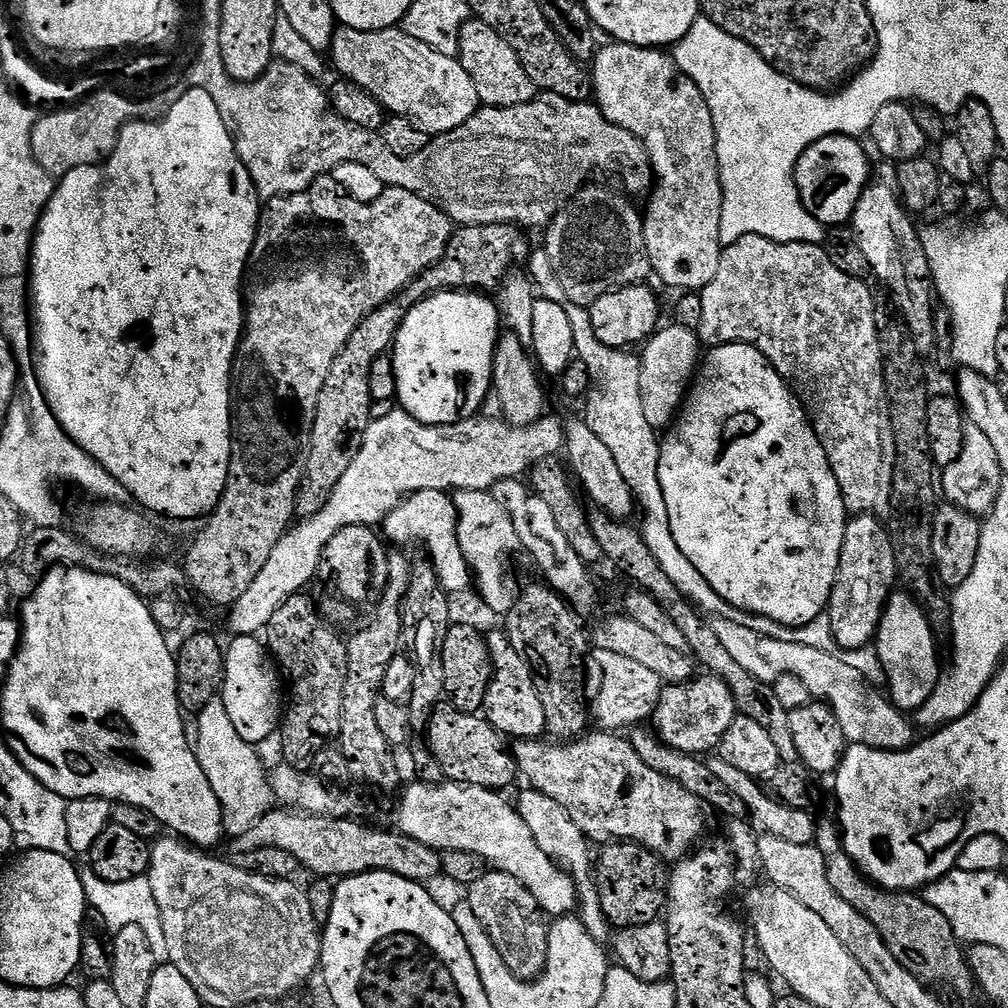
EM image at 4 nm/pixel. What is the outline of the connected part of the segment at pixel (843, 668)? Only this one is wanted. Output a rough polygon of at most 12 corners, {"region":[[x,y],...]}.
{"region":[[713,619],[746,674],[802,678],[849,745],[912,747],[909,717],[836,652]]}

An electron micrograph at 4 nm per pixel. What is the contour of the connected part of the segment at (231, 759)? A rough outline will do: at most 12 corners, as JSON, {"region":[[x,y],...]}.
{"region":[[223,699],[199,709],[196,757],[229,837],[273,807],[269,773]]}

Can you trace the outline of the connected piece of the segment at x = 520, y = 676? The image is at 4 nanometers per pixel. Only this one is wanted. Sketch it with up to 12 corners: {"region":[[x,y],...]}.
{"region":[[488,632],[486,719],[501,736],[538,740],[546,710],[530,666]]}

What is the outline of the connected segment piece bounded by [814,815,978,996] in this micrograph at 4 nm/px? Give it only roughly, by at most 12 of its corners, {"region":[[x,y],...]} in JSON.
{"region":[[839,823],[814,843],[830,886],[925,985],[977,991],[961,941],[917,893],[873,884]]}

